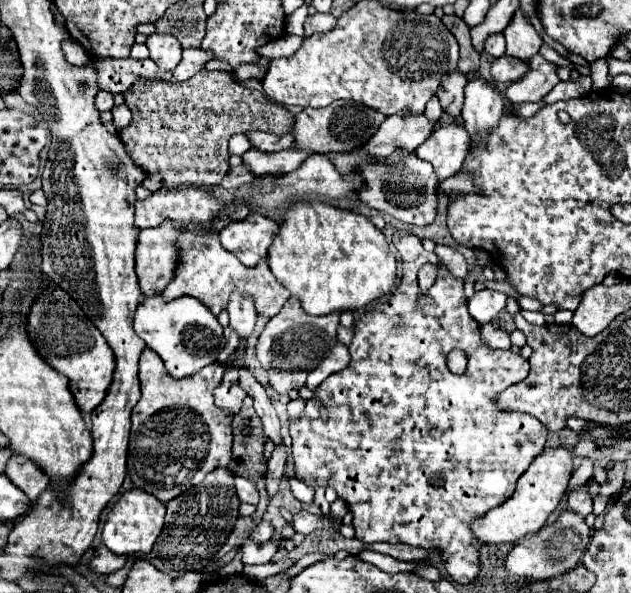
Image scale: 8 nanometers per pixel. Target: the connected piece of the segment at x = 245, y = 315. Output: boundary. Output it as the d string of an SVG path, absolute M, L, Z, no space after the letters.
M233 292L227 312L231 316L231 326L239 332L241 338L247 338L253 332L253 326L257 320L255 302L251 300L251 296L241 294L241 292Z

